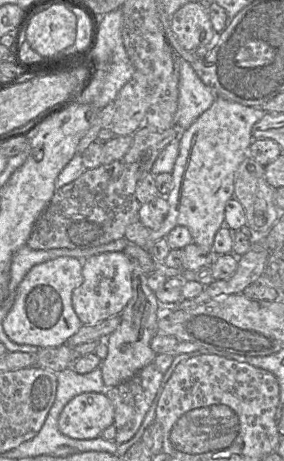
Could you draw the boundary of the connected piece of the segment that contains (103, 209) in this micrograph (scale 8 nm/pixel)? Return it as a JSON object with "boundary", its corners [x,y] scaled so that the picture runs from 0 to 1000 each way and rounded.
{"boundary":[[[500,271],[465,293],[465,315],[430,343],[327,367],[303,367],[271,388],[190,416],[173,443],[120,484],[92,531],[120,542],[303,540],[437,516],[451,488],[489,479],[486,460],[496,443],[475,423],[486,393],[532,375],[567,328],[637,289],[616,273],[588,282],[556,282],[539,273]]]}

